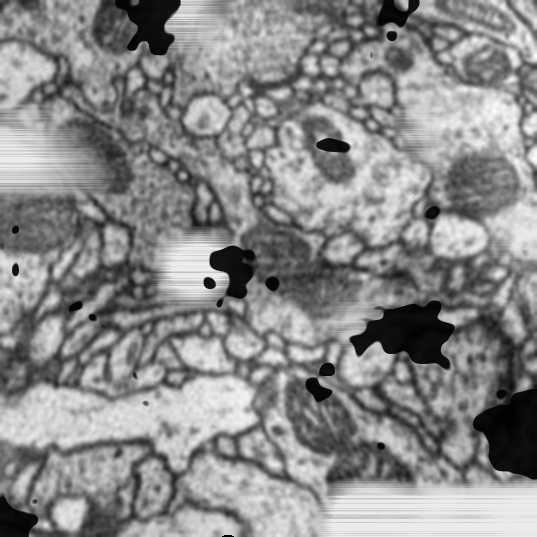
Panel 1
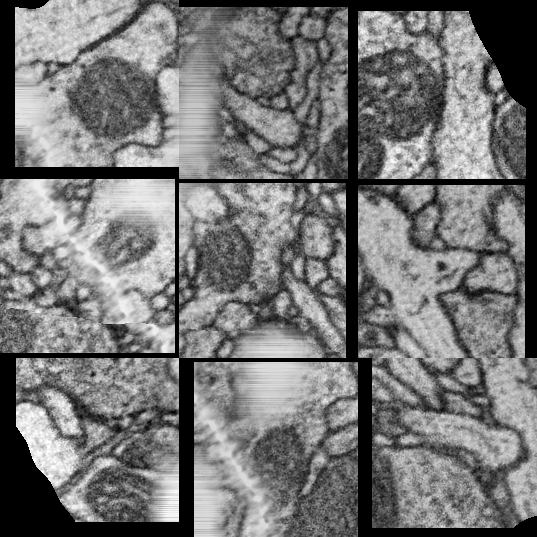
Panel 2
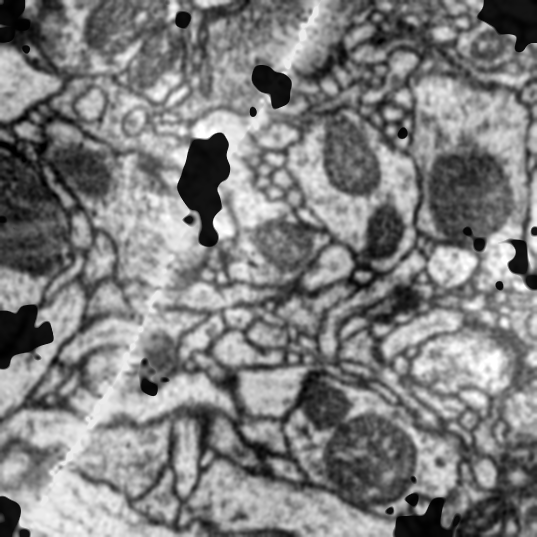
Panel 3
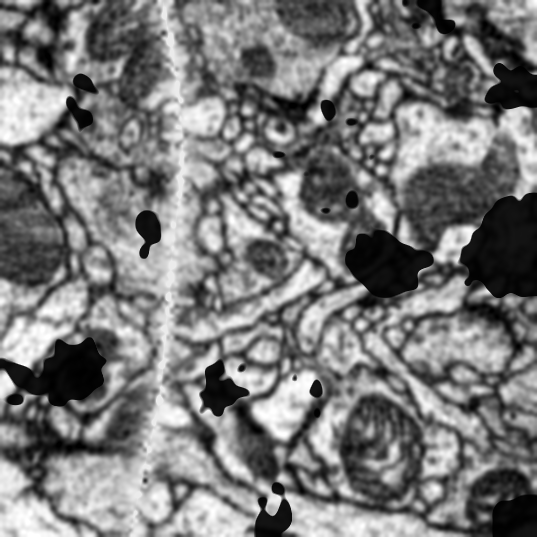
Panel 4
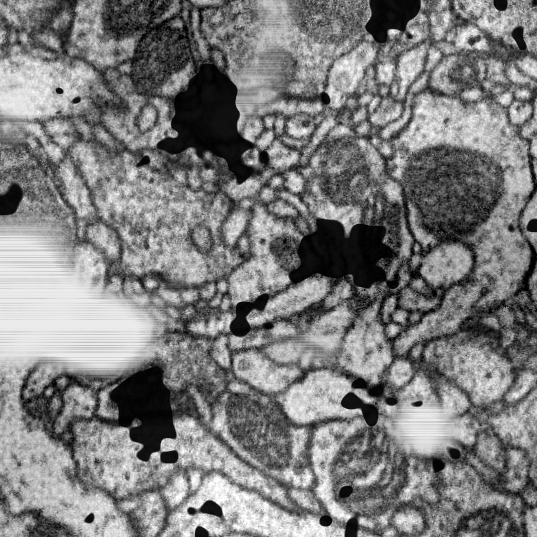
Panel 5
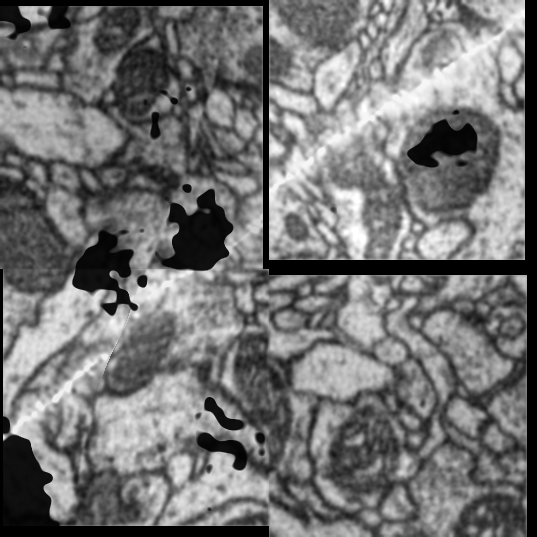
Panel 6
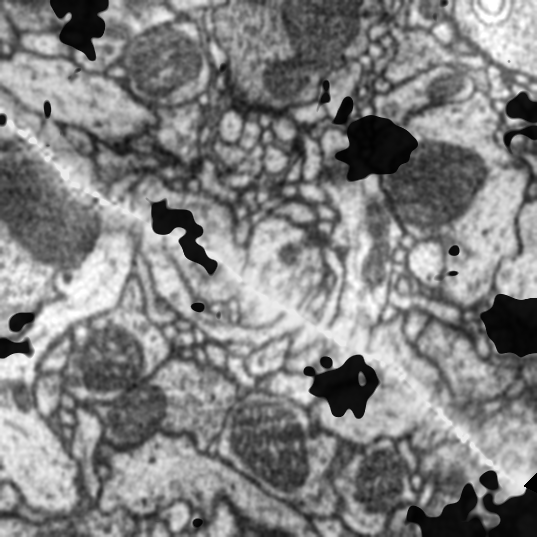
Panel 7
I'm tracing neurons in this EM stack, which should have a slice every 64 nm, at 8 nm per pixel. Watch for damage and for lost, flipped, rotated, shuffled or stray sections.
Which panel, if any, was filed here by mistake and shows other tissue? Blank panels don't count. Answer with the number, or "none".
none

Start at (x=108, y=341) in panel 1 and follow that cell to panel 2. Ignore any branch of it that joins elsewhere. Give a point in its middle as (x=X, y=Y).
(x=448, y=383)

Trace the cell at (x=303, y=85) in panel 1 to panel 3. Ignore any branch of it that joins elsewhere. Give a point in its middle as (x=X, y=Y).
(x=342, y=75)

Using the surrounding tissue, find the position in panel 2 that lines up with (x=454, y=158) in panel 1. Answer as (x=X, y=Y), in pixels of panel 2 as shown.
(x=97, y=129)

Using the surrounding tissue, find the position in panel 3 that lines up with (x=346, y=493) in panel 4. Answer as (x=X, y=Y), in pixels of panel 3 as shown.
(x=329, y=486)

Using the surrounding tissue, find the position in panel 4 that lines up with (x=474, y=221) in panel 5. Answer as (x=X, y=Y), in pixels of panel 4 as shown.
(x=486, y=203)

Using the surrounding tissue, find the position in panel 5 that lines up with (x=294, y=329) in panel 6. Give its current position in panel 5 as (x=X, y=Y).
(x=292, y=364)

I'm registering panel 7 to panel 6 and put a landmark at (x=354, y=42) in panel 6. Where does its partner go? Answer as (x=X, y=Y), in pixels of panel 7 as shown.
(x=352, y=56)

